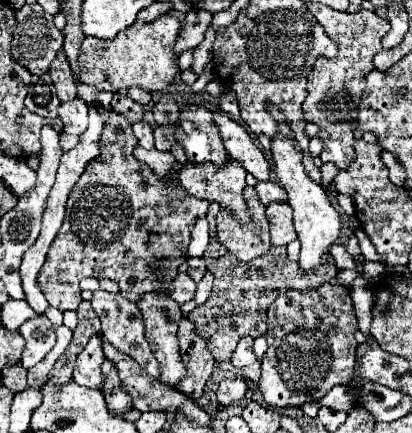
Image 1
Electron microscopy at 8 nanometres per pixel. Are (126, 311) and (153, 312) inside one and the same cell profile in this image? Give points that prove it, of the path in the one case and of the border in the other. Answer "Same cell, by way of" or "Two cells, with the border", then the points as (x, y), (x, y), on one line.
Two cells, with the border (137, 303), (141, 308), (144, 319), (146, 340), (159, 364), (160, 377), (158, 379)

